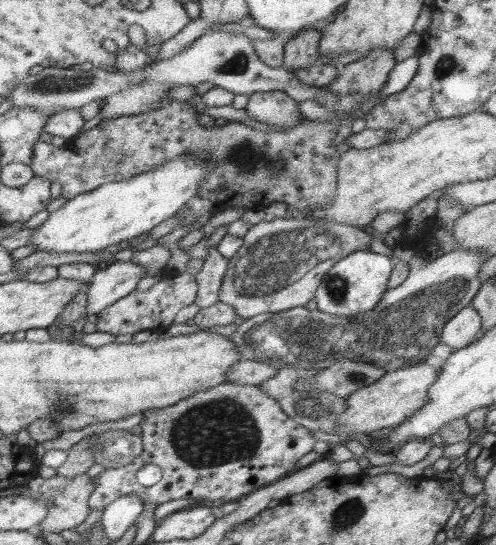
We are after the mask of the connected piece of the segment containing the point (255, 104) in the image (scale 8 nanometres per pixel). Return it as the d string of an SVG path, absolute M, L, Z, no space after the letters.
M282 91L252 93L244 109L261 127L273 130L290 129L302 120L297 103Z

